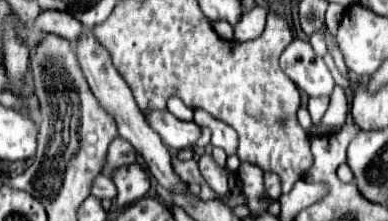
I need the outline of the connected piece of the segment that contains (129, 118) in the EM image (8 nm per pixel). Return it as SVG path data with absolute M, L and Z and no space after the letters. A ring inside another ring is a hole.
M86 31L80 41L78 41L78 61L80 61L80 67L82 67L82 73L94 93L94 97L98 99L98 103L102 105L102 109L106 113L110 113L118 125L118 133L120 137L124 137L126 141L132 143L132 147L136 149L138 155L144 157L148 169L152 171L152 175L158 179L158 183L168 191L188 191L188 187L174 175L172 171L172 165L170 165L170 153L166 149L166 145L160 141L160 137L148 127L142 111L138 109L136 101L134 101L134 95L130 91L130 87L126 85L126 81L120 77L120 73L116 71L116 67L112 65L110 61L110 55L108 51L98 45L98 41L94 39L94 35L90 31Z

